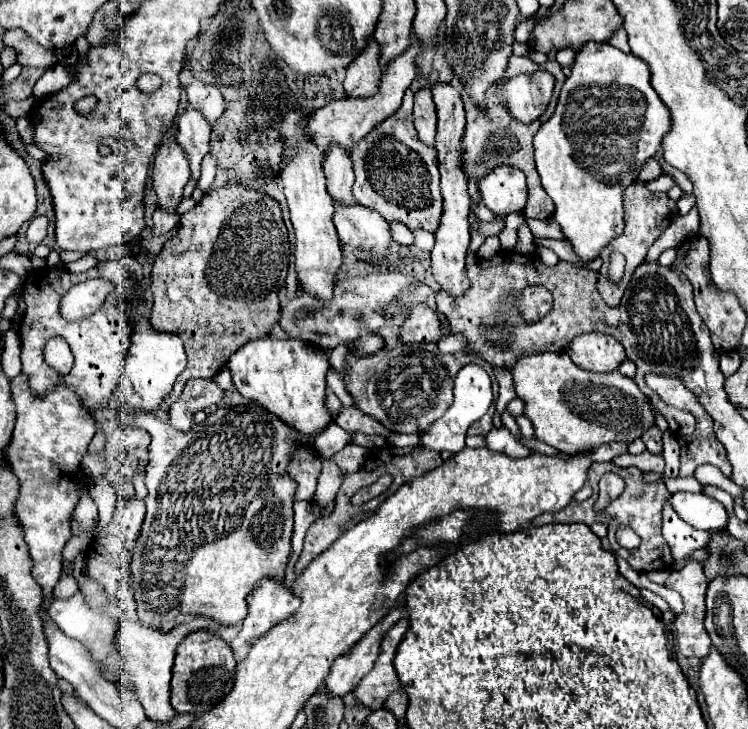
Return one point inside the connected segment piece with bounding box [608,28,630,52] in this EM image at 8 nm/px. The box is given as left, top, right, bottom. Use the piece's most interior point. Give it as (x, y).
(619, 39)

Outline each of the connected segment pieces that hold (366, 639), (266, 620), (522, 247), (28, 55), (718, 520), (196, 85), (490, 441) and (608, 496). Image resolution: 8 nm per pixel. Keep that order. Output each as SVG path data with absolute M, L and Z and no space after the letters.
M402 608L388 614L380 624L368 630L346 656L334 660L330 674L324 680L324 688L330 698L344 698L358 686L364 674L372 670L380 650L380 640L384 636L384 630L388 630L400 616L402 616Z
M260 580L256 588L248 594L248 616L244 618L242 630L232 642L238 646L252 646L260 636L264 636L276 624L288 620L300 608L300 600L284 588L282 582Z
M522 224L518 228L518 244L516 244L516 252L528 256L528 254L534 254L536 252L536 246L532 244L532 232L526 224Z
M16 28L16 30L8 30L4 34L4 44L14 48L18 54L18 64L20 66L42 66L42 68L50 68L56 64L56 56L50 48L44 48L40 44L36 44L36 40L32 40L24 30Z
M674 492L670 498L672 508L676 514L688 522L690 526L698 530L724 530L728 516L724 506L704 494L692 494L692 492Z
M194 78L192 84L186 86L186 98L188 102L198 108L204 118L214 124L214 120L224 112L226 104L224 104L224 98L220 94L220 90L216 86L210 86L210 84L204 84L200 80Z
M500 426L500 428L492 428L486 436L486 448L490 448L492 452L502 452L502 454L508 454L512 458L518 458L518 456L528 456L530 450L524 448L522 444L516 442L516 438L510 434L510 430L506 426Z
M614 472L604 474L600 478L600 496L596 500L596 510L602 510L604 506L608 506L608 502L620 496L622 492L624 492L624 480Z

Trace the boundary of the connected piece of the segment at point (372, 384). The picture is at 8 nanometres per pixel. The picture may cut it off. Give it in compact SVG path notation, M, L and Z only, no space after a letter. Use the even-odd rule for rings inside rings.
M396 304L386 306L386 314L392 312L392 320L388 318L386 324L376 332L384 340L384 348L376 354L368 356L356 356L354 352L346 354L346 372L344 372L344 384L350 396L354 398L354 406L378 420L380 424L392 428L394 432L412 432L412 422L418 422L418 432L422 426L430 426L434 420L444 416L448 406L452 404L452 386L454 386L454 376L464 364L480 364L484 370L488 370L492 380L492 390L494 402L492 402L486 416L472 424L468 428L468 436L484 436L494 424L494 412L496 412L496 398L498 398L498 382L494 376L494 370L488 362L480 360L478 356L466 356L466 354L444 354L438 350L436 342L432 344L422 344L420 348L400 344L396 340L396 328L402 324L402 316L394 312Z

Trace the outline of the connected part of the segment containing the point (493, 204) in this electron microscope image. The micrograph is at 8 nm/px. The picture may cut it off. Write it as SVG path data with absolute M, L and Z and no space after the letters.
M498 166L490 172L488 178L480 180L478 188L484 206L498 216L508 216L526 208L526 176L518 168Z

